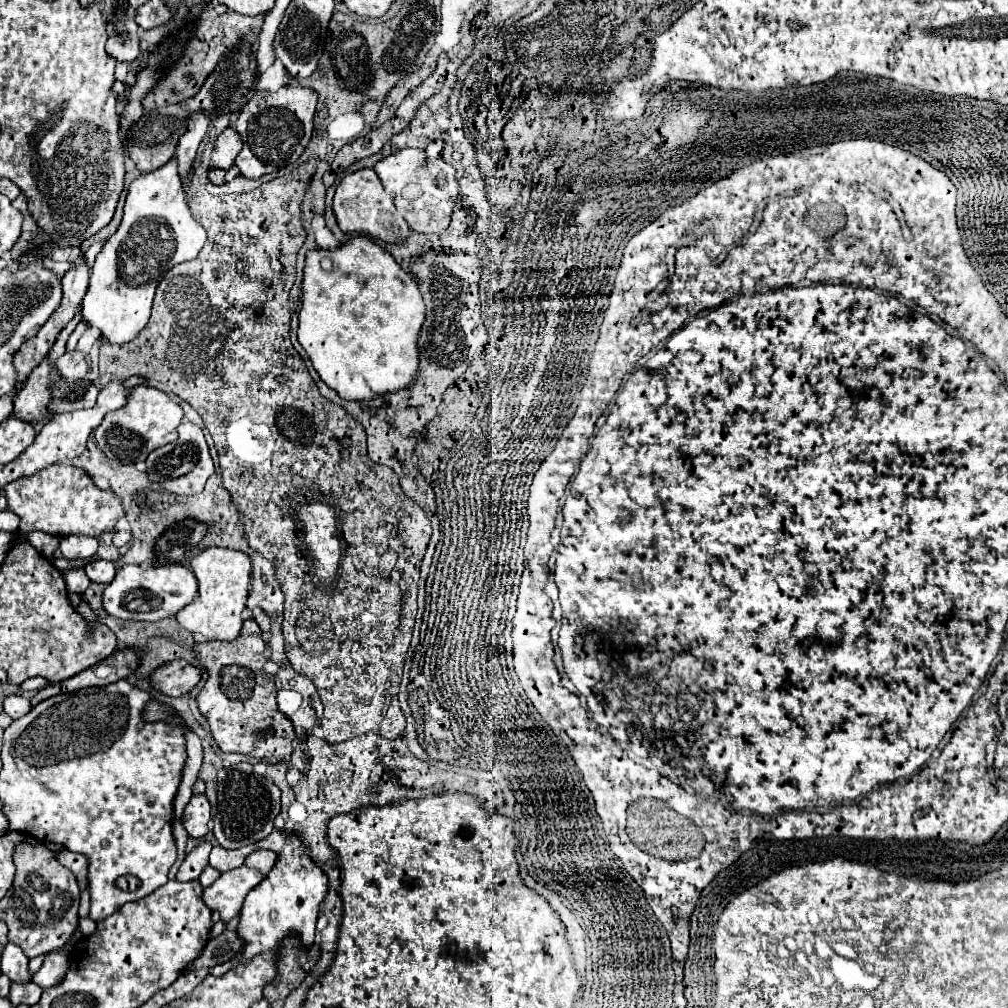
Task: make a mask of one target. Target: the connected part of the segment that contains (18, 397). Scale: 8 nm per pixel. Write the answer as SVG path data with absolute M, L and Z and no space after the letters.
M45 357L31 371L31 377L23 381L23 389L15 393L11 417L31 425L47 423L47 419L51 419L51 413L47 413L47 401L51 401L51 381L55 381L53 365L51 359Z

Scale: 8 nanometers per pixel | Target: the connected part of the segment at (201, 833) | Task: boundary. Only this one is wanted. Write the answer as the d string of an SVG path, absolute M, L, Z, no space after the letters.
M193 795L183 813L183 827L187 829L189 837L201 839L209 833L211 821L211 805L205 795Z

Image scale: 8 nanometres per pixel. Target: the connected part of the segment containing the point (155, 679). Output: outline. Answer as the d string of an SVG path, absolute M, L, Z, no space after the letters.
M175 659L163 663L151 673L151 685L169 697L181 697L189 693L201 679L199 667L187 663L185 659Z

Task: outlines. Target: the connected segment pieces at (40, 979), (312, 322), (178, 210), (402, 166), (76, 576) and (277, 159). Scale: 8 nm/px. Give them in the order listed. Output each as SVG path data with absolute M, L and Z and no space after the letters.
M49 953L43 967L33 975L35 985L39 985L43 991L57 985L59 981L63 981L65 973L69 969L69 957L67 953Z
M351 237L347 243L343 243L341 247L337 247L335 251L323 251L323 249L315 249L307 253L307 261L305 261L305 277L303 277L303 303L301 303L301 311L299 311L299 343L303 345L307 357L311 359L315 371L319 373L319 377L337 391L339 397L347 399L347 401L371 401L379 395L385 393L395 393L401 389L407 389L415 383L417 373L419 373L419 347L417 347L417 337L419 337L419 329L423 327L425 321L425 303L423 297L417 289L417 283L413 281L413 277L409 273L405 273L395 259L383 251L377 243L373 243L369 237Z
M175 157L157 171L137 177L129 187L119 229L105 241L91 267L89 287L81 301L81 317L87 327L97 327L101 339L109 343L133 341L149 321L159 279L177 263L195 259L203 249L205 235L187 207Z
M401 149L375 165L383 193L393 201L397 213L409 223L409 231L441 235L449 223L459 199L459 181L455 169L443 159L429 159L423 149Z
M69 569L69 571L63 573L63 579L67 583L69 593L83 593L89 587L89 583L91 583L83 569Z
M287 85L279 91L257 91L253 99L239 111L235 125L243 141L243 149L235 159L241 175L247 179L259 179L287 167L289 163L295 163L311 139L315 105L317 93L307 87Z

